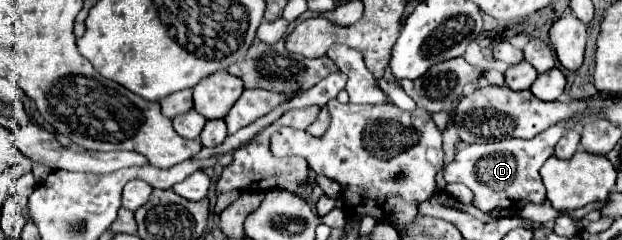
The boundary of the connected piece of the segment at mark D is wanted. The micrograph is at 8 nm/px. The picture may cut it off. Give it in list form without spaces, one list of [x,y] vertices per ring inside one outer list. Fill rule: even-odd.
[[[566,120],[566,124],[554,124],[554,128],[548,128],[546,132],[540,132],[532,140],[500,140],[490,144],[470,144],[464,150],[460,150],[454,160],[444,168],[444,180],[448,184],[460,182],[466,184],[474,194],[474,206],[482,212],[490,210],[520,210],[528,202],[544,202],[546,200],[546,188],[540,178],[542,164],[554,154],[554,146],[560,140],[560,136],[582,124],[582,120]]]

